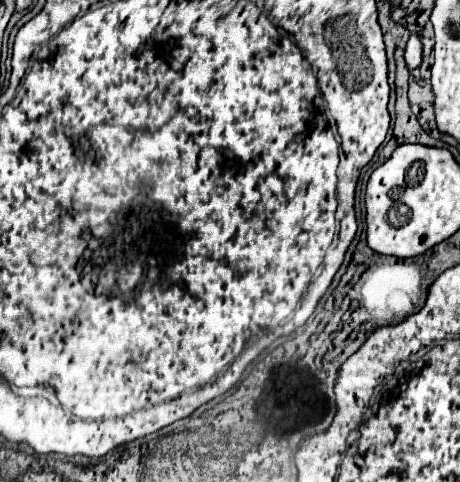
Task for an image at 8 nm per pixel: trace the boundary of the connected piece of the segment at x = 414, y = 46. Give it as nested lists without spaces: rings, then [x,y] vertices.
[[[413,32],[409,42],[407,42],[407,48],[405,48],[405,60],[407,60],[407,66],[413,70],[421,64],[423,60],[423,44],[421,44],[421,34],[419,32]]]

